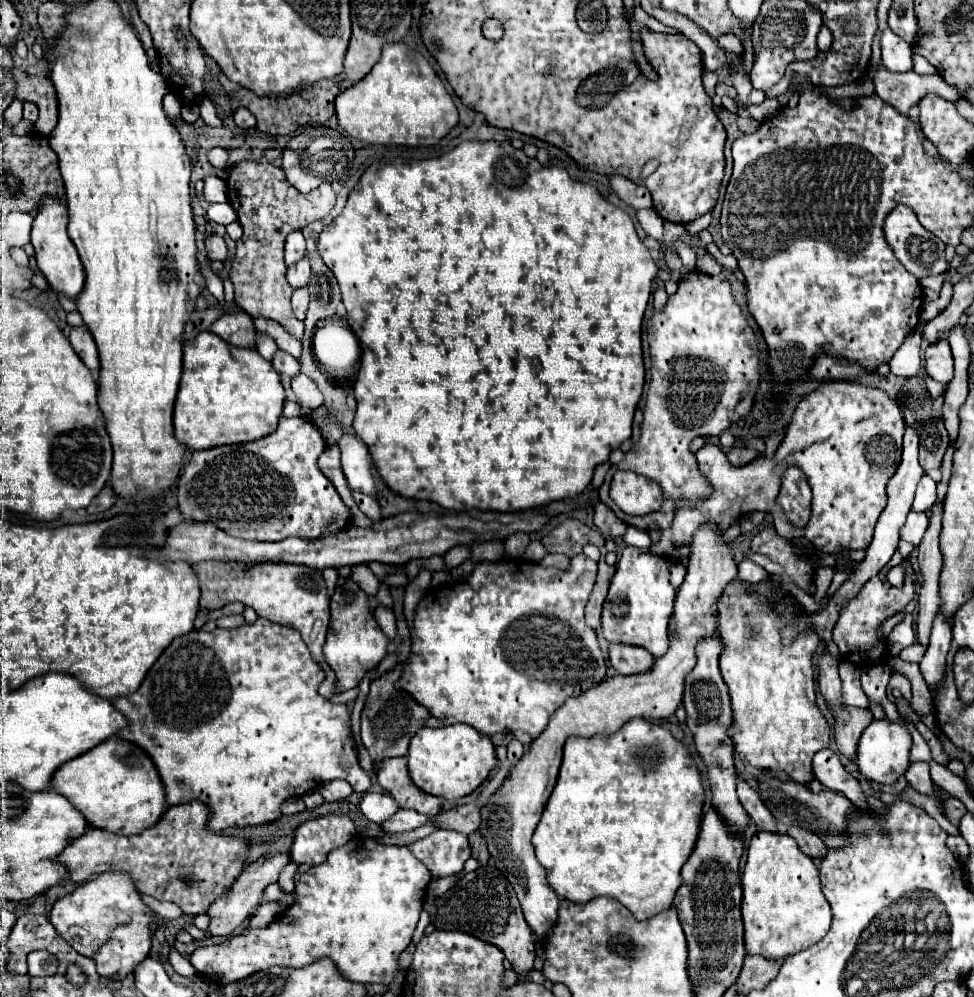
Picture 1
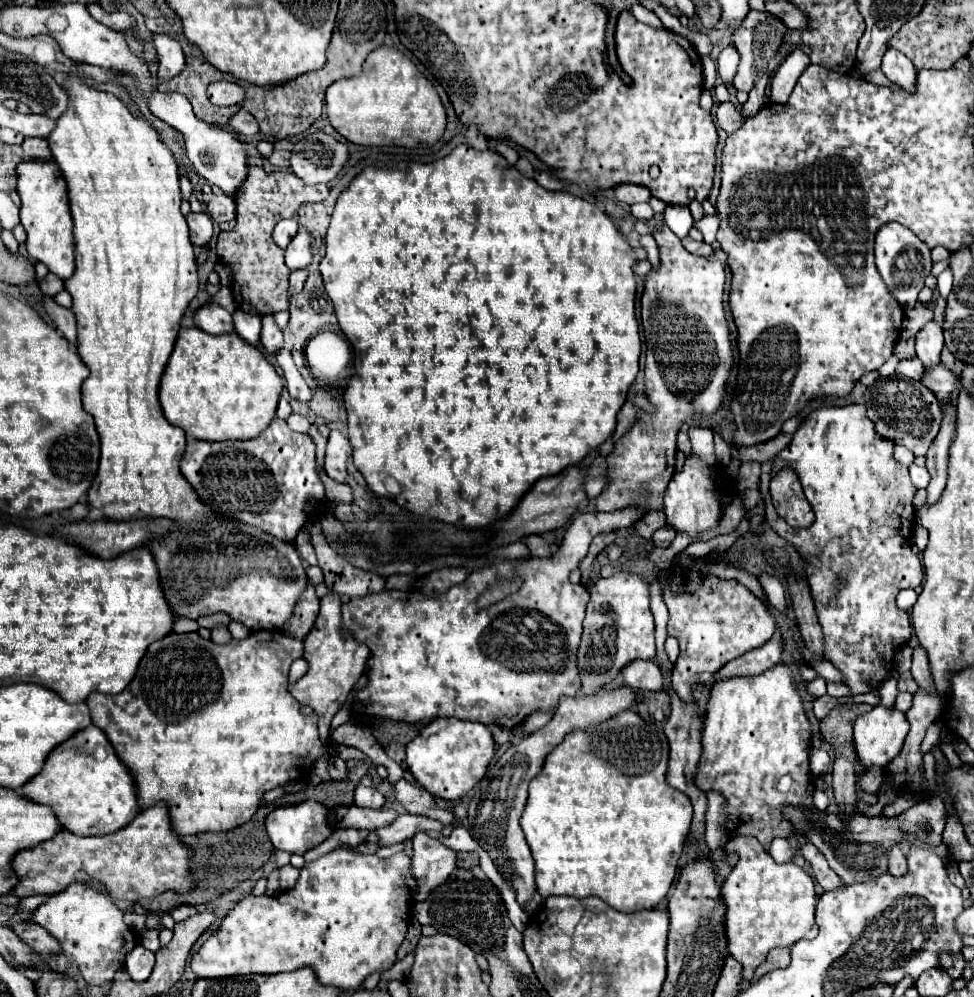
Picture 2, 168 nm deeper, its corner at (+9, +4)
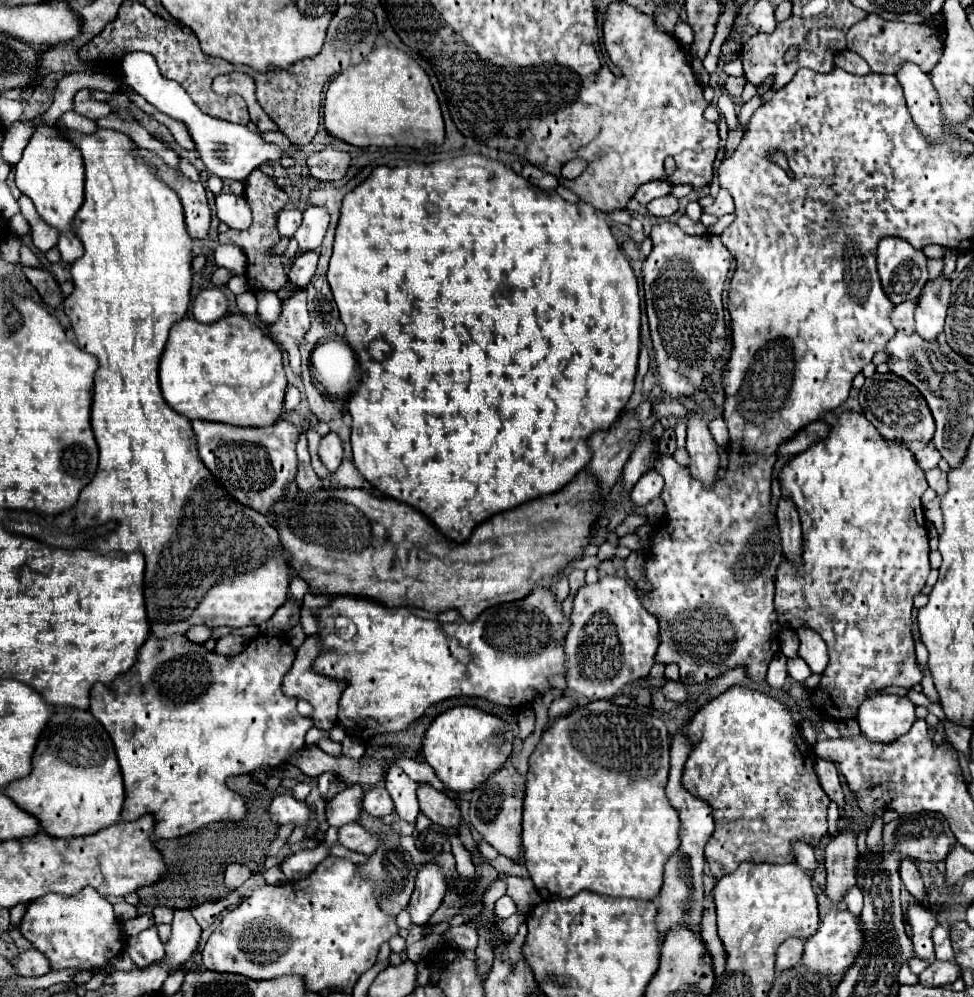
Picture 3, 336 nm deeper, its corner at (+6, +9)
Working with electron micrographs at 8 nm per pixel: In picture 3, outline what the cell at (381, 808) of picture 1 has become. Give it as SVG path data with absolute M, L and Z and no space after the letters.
M377 786L377 788L371 788L369 792L365 792L363 808L373 818L381 818L381 816L393 812L393 800L383 786Z

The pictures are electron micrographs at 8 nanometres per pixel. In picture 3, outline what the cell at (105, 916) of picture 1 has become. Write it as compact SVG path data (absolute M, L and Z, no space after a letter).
M91 886L73 896L45 894L43 898L33 900L27 906L23 926L19 930L35 948L39 948L39 952L47 956L53 970L91 970L95 966L105 966L113 956L123 952L121 922L115 918L113 906Z

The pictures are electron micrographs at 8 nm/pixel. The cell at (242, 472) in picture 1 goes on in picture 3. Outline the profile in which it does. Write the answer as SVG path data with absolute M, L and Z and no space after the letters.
M193 420L191 424L199 444L199 456L223 488L241 504L269 514L279 496L295 482L295 444L299 440L299 430L285 420L277 420L273 426L265 428L241 428L205 420Z

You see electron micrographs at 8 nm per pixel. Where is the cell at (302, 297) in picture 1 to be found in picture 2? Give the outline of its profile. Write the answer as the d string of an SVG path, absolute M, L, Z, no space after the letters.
M300 269L300 271L294 271L294 273L290 275L290 287L288 287L288 293L290 293L290 297L294 297L296 293L300 293L300 289L304 287L304 281L306 281L306 275L308 275L308 271L306 271L306 269Z

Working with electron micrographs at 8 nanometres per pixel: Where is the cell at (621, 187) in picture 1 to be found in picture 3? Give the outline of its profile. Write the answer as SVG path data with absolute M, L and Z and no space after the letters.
M657 180L657 182L647 182L647 184L643 184L639 190L637 190L637 194L635 194L635 200L639 202L639 204L649 204L651 200L655 200L655 198L661 198L661 196L667 196L669 192L673 190L673 186L671 184L667 184L667 180Z

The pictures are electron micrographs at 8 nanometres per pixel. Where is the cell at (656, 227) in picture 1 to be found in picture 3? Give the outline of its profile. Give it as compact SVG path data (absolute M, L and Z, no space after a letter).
M673 194L663 196L663 198L657 198L655 202L649 202L649 204L647 204L647 210L649 210L653 216L657 216L657 218L673 216L673 214L679 210L679 198L675 198Z

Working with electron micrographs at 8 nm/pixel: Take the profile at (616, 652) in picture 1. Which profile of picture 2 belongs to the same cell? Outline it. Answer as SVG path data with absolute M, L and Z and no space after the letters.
M632 661L622 671L626 685L640 691L660 691L662 689L662 673L654 661Z

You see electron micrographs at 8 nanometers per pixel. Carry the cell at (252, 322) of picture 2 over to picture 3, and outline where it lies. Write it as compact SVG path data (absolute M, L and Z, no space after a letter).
M251 292L239 294L239 296L237 296L237 306L239 306L241 314L255 316L255 314L257 314L257 300L255 300L255 294L251 294Z

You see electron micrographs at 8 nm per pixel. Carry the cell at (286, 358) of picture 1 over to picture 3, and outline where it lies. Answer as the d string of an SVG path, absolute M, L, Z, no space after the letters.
M255 292L257 296L257 314L265 324L271 324L279 318L281 312L281 300L277 298L277 292Z

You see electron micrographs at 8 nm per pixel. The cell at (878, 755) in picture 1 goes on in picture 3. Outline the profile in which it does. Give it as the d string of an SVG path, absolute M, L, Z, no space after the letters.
M875 694L869 696L857 714L861 732L875 742L893 742L915 722L915 704L907 696Z

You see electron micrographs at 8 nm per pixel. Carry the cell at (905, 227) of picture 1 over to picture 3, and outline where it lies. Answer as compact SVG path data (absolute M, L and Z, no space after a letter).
M899 238L879 242L877 270L883 292L893 304L917 298L927 282L925 254Z

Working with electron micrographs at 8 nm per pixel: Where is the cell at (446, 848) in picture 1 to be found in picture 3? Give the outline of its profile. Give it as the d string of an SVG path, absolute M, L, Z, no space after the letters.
M423 864L419 868L419 876L415 882L415 892L409 902L411 922L417 926L425 926L433 912L443 902L447 888L443 880L443 872L435 864Z

